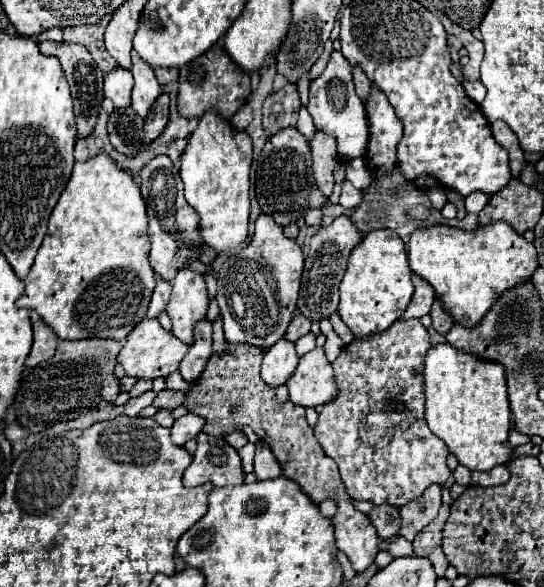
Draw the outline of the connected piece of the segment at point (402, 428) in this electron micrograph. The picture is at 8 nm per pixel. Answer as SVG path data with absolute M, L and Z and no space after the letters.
M397 320L387 332L375 334L367 340L355 338L333 362L339 396L321 410L319 422L315 426L315 438L325 454L337 462L349 496L377 506L389 504L393 508L401 508L413 498L421 496L431 484L443 486L451 476L451 470L445 464L449 452L425 422L423 370L429 348L429 334L419 320Z

